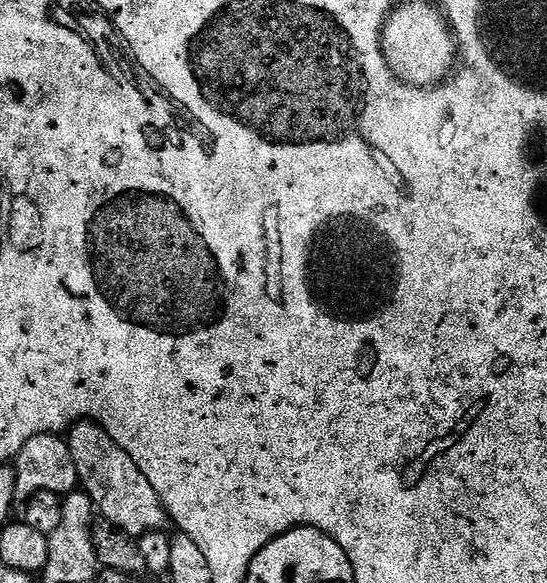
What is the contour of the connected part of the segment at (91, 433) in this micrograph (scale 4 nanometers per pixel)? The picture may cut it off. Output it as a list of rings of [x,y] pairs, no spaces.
[[[80,420],[70,427],[65,441],[71,449],[82,493],[91,497],[91,505],[103,513],[104,523],[116,526],[136,540],[151,531],[162,531],[168,521],[167,511],[159,503],[153,486],[145,480],[133,460],[109,435],[91,420]]]

